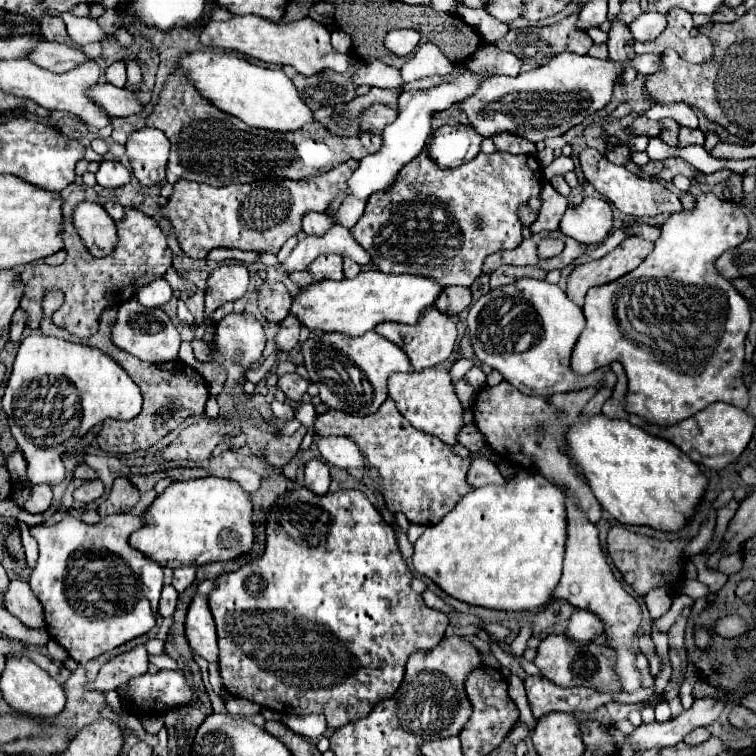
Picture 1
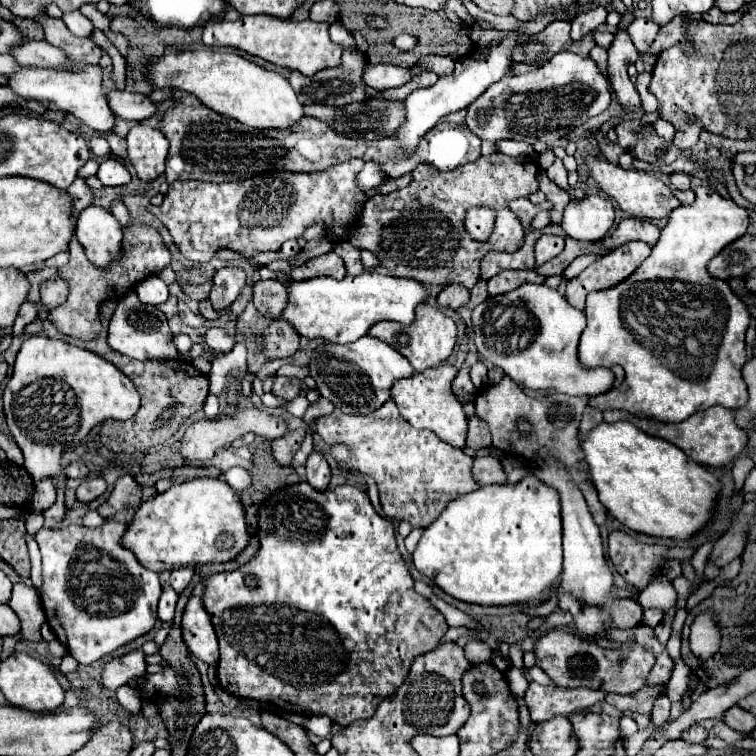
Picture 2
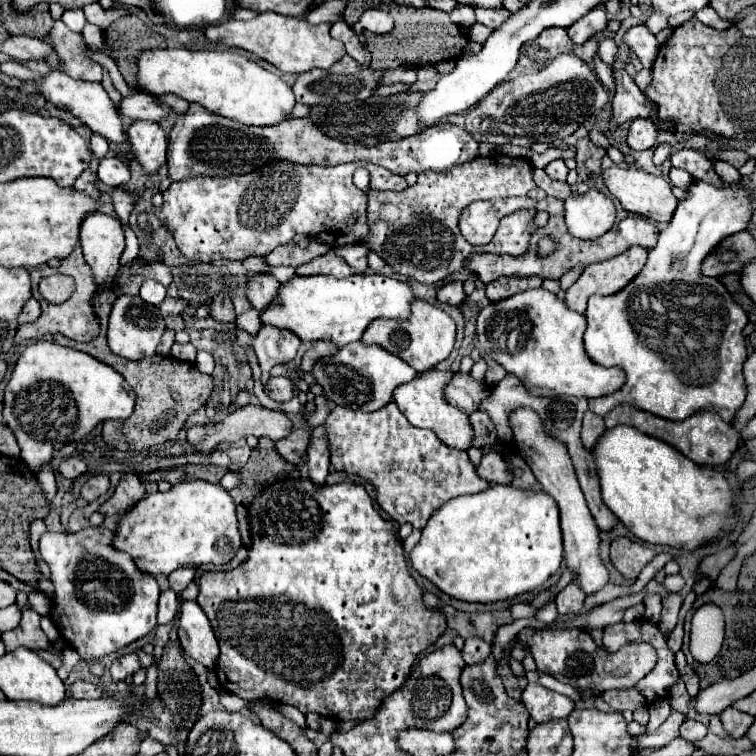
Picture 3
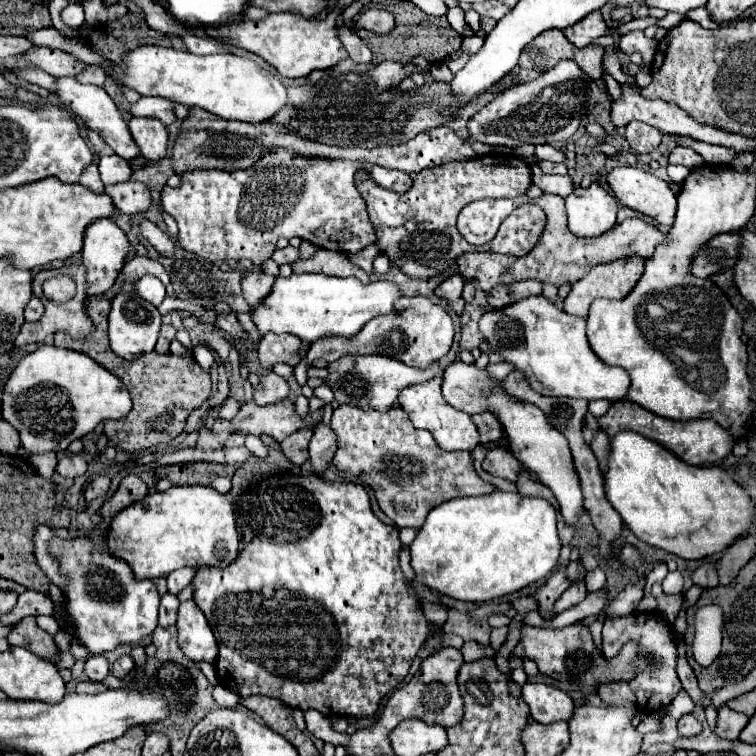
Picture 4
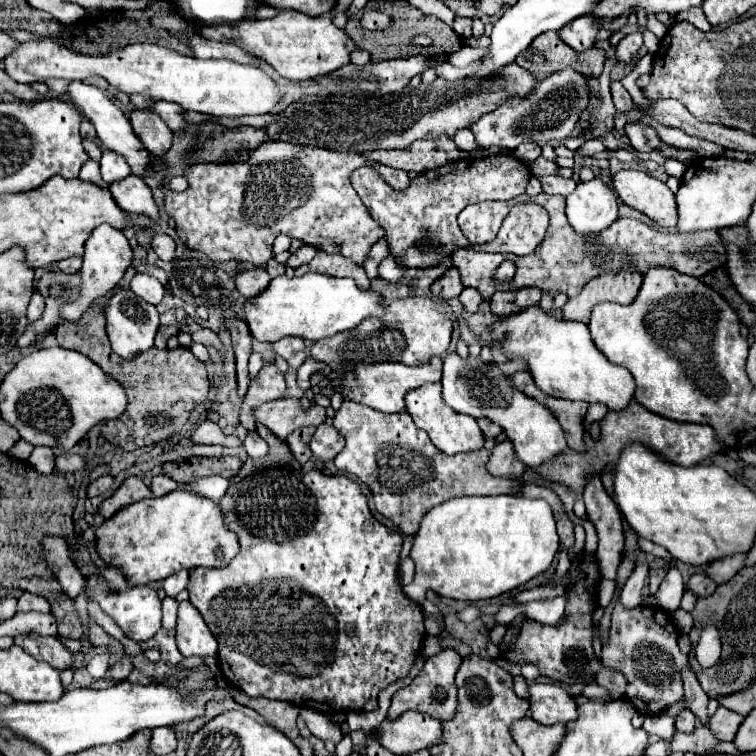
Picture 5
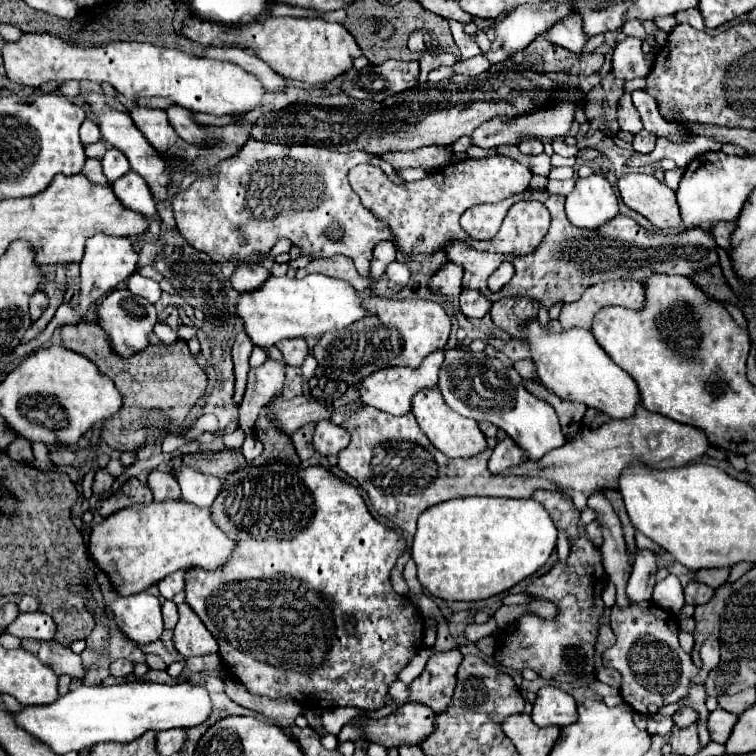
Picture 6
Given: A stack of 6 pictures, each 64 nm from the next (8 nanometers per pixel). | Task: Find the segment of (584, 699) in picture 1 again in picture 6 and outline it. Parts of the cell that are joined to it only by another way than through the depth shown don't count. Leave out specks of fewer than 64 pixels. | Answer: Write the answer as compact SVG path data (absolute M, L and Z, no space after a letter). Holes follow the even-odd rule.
M544 686L538 692L532 708L532 720L536 726L568 726L578 718L576 702L570 694L554 686Z

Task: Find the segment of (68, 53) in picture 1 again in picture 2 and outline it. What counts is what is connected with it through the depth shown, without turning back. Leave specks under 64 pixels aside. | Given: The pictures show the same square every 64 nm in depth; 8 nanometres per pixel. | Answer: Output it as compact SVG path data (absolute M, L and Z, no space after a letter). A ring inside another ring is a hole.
M24 38L24 44L20 44L20 48L16 48L16 52L12 52L12 56L16 58L16 62L20 66L38 66L38 68L64 68L68 64L68 56L48 44L46 40L30 40Z

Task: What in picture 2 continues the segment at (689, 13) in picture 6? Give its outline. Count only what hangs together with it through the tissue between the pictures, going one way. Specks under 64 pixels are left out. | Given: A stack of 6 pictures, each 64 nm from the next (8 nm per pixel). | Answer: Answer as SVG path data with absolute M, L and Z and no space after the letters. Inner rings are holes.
M714 6L714 8L710 8L708 12L702 14L702 20L704 20L704 22L710 22L710 24L734 24L734 22L740 20L740 16L742 16L746 10L748 10L748 6L740 8L740 12L724 14L724 12L720 12L720 10Z

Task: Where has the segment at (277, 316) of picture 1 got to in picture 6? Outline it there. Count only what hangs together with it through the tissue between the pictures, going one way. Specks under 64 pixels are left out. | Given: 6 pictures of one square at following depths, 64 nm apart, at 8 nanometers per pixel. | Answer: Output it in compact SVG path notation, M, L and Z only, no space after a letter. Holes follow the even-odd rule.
M254 262L238 264L230 276L230 284L232 284L232 288L236 288L236 292L244 294L244 292L252 292L252 290L260 288L260 284L264 284L268 276L270 276L270 272L260 264L254 264Z

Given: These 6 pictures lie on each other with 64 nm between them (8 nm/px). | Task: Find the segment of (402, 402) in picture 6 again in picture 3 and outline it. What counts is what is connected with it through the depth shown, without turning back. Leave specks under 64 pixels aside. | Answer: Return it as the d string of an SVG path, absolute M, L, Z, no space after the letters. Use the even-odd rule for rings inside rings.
M352 342L340 348L338 354L318 360L312 374L316 382L326 390L326 396L330 400L334 400L338 406L362 412L384 408L388 402L392 402L392 392L396 386L412 382L418 376L418 372L398 356L388 354L384 348L366 346L362 342Z

